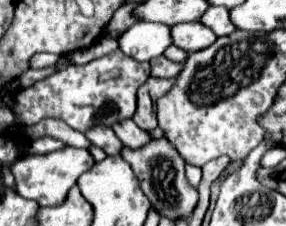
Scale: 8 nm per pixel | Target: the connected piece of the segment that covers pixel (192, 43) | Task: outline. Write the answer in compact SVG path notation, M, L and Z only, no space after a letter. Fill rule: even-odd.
M196 21L196 23L174 25L172 27L172 39L174 39L174 45L192 53L192 51L200 51L204 47L210 47L218 37L214 35L212 29L208 29L200 21Z

